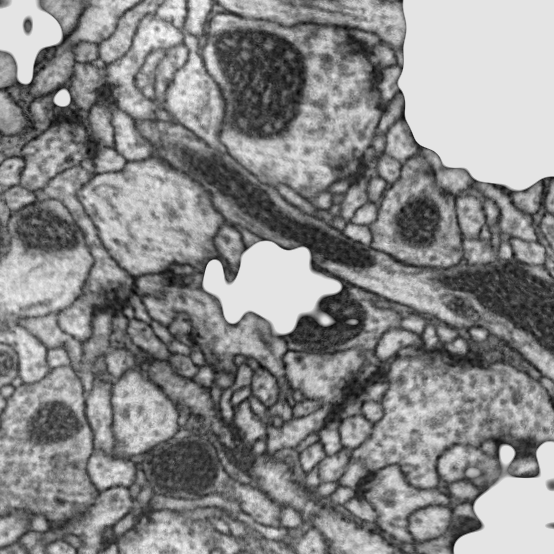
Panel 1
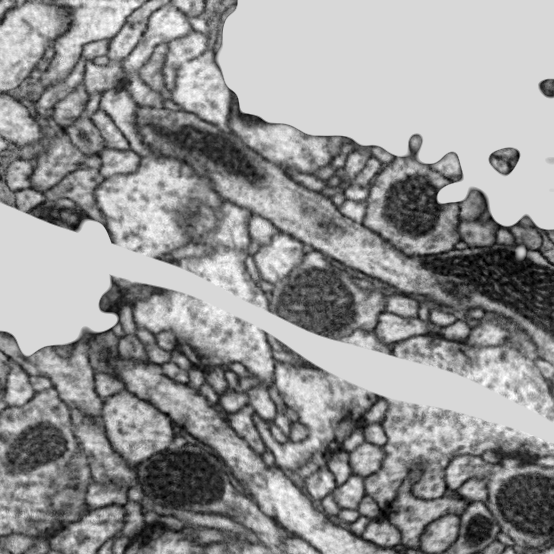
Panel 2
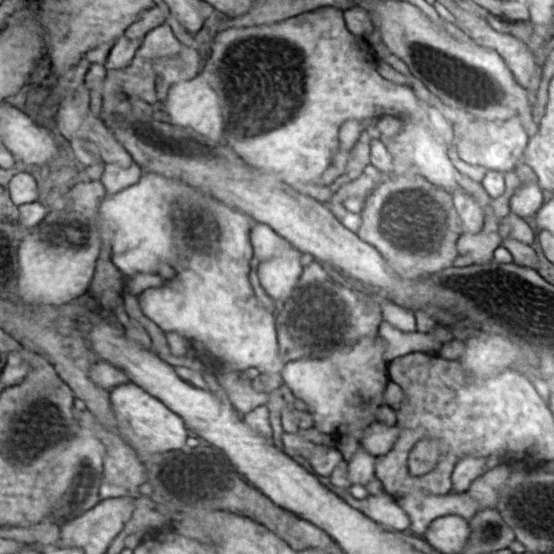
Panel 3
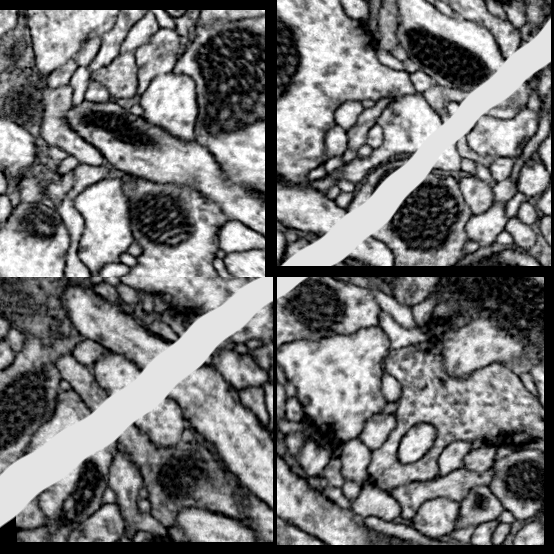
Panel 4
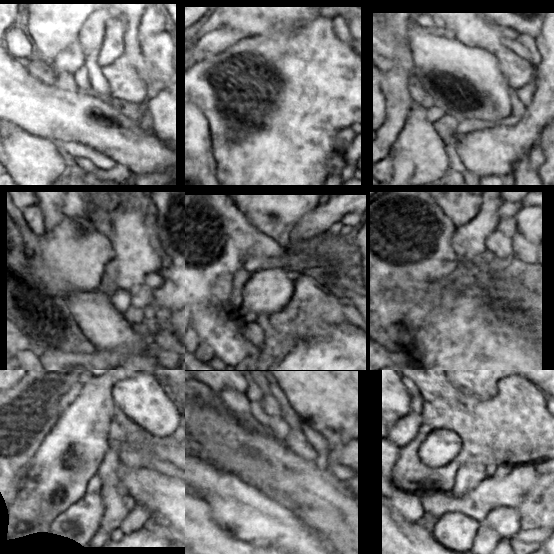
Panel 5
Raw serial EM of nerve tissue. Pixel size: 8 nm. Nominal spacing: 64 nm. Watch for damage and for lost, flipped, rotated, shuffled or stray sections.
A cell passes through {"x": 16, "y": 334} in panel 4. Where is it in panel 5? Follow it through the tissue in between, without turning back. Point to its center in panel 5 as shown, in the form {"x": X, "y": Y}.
{"x": 27, "y": 361}

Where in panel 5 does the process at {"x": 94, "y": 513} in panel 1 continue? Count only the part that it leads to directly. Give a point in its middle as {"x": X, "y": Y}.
{"x": 77, "y": 527}

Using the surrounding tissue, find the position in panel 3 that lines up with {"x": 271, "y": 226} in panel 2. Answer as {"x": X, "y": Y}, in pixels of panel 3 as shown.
{"x": 271, "y": 233}

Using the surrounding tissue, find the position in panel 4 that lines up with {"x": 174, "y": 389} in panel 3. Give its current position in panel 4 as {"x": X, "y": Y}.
{"x": 147, "y": 347}

